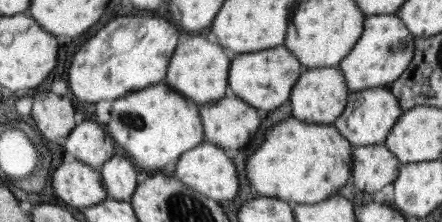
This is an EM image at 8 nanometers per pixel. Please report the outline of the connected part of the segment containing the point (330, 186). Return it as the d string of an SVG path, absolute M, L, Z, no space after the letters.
M297 118L288 119L281 125L269 127L265 141L258 143L243 165L247 187L251 185L261 197L279 197L291 205L315 204L337 195L338 190L347 184L353 173L354 147L333 124L309 124Z

